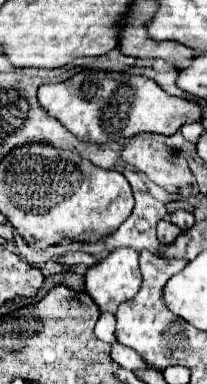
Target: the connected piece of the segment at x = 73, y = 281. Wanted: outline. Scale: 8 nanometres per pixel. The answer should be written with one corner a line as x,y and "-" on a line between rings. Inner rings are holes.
63,271
63,273
59,273
59,275
51,275
51,277
43,283
43,287
41,287
41,291
39,291
39,299
41,299
51,287
55,287
55,285
67,285
69,289
83,291
85,281
83,281
83,275
79,275
79,273
75,273
75,271

